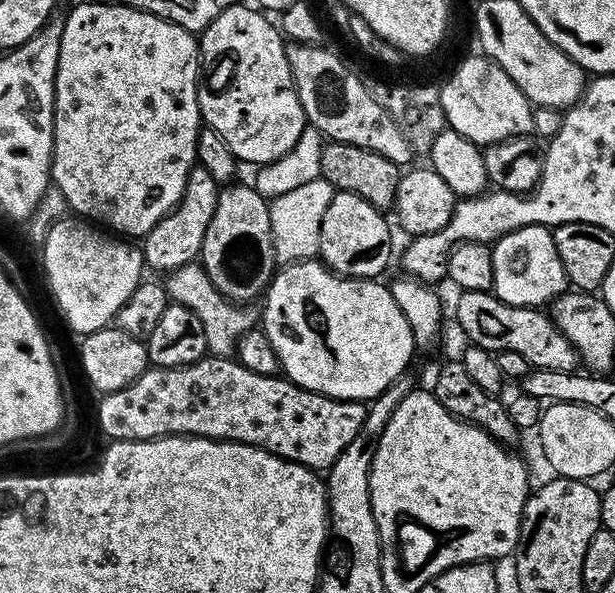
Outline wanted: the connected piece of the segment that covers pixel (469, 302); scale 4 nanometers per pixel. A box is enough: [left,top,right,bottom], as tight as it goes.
[455,291,576,370]

